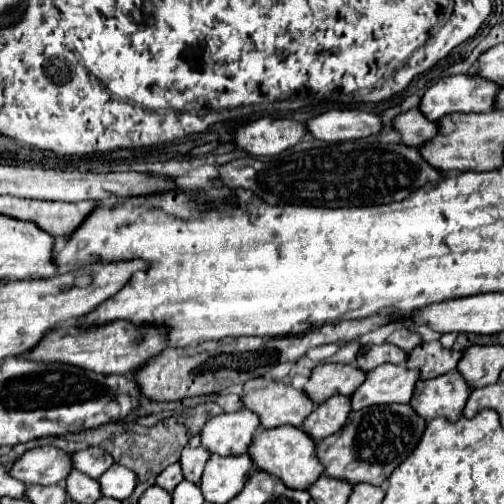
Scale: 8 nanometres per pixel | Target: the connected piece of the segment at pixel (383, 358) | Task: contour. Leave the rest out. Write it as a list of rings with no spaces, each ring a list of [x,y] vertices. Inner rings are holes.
[[[388,342],[380,344],[380,346],[378,344],[364,344],[360,354],[358,354],[358,358],[356,358],[356,366],[360,370],[364,370],[364,372],[370,372],[376,366],[386,364],[386,362],[390,362],[390,364],[404,364],[406,356],[408,354],[404,350],[400,350],[398,346],[388,344]]]

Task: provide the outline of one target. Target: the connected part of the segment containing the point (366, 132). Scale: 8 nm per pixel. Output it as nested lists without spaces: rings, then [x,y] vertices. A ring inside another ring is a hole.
[[[334,108],[308,120],[308,130],[324,142],[348,142],[374,136],[382,130],[382,118],[374,112]]]

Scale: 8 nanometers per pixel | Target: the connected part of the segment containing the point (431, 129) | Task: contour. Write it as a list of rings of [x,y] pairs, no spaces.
[[[418,108],[400,114],[394,120],[394,128],[402,134],[402,142],[410,146],[422,146],[438,134],[438,122],[428,120]]]

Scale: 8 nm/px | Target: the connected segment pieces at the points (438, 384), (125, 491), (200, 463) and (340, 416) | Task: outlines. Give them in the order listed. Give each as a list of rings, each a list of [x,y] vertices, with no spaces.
[[[454,370],[432,380],[418,380],[410,406],[424,420],[442,416],[448,422],[454,422],[462,416],[468,394],[470,388],[462,380],[462,376],[458,376],[458,370]]]
[[[112,464],[100,476],[102,496],[114,498],[114,500],[124,500],[126,496],[130,496],[130,492],[134,490],[134,484],[136,484],[134,472],[130,472],[126,466],[120,466],[120,464]]]
[[[200,436],[190,438],[188,444],[182,450],[182,456],[180,456],[180,466],[182,466],[184,480],[190,480],[190,482],[198,484],[198,480],[202,478],[204,464],[206,464],[208,458],[210,458],[210,452],[206,452],[200,446]]]
[[[332,396],[330,400],[318,404],[312,414],[304,420],[302,430],[314,440],[320,442],[326,436],[338,432],[350,414],[350,398],[346,396]]]

